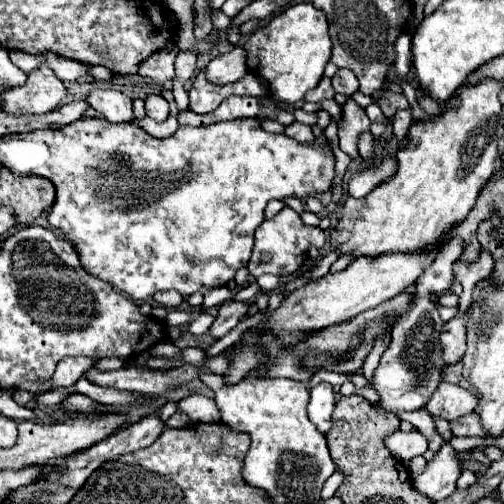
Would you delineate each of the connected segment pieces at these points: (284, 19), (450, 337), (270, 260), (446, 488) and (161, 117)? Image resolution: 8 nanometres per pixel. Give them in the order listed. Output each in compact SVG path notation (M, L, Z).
M312 2L296 4L274 16L268 26L256 30L244 44L248 52L248 68L268 84L268 94L276 106L292 106L304 98L304 94L318 86L324 66L328 64L332 42L328 36L326 14L312 6Z
M468 312L446 322L440 334L440 346L444 348L442 356L446 364L454 364L464 356L464 326L468 320Z
M284 206L274 218L264 220L262 226L256 230L256 244L254 244L254 252L252 258L248 262L248 270L254 278L258 278L260 274L276 274L276 276L288 276L294 274L302 264L304 264L304 254L310 248L322 248L324 246L324 232L316 226L304 226L300 216Z
M442 444L436 456L426 464L424 472L414 478L414 488L428 496L432 502L444 500L456 488L460 476L460 460L450 444Z
M150 94L144 100L144 108L146 108L146 116L150 116L156 122L164 122L168 118L168 102L160 96L160 94Z

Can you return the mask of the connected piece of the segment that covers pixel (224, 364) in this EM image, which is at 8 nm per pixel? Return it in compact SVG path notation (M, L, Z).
M218 354L218 356L212 356L208 358L208 368L214 372L214 374L220 374L224 372L224 368L228 368L228 356L226 354Z

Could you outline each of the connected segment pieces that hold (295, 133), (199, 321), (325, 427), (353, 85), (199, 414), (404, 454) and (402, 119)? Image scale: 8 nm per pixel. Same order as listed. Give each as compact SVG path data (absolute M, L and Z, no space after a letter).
M294 122L294 124L286 126L286 136L294 138L294 140L296 140L296 142L300 142L300 144L314 142L312 128L310 128L310 126L306 126L306 124L300 124L300 122Z
M200 315L200 318L196 318L188 324L187 331L195 336L203 335L208 331L214 320L214 316Z
M322 382L316 388L310 390L310 402L308 402L308 416L314 422L314 426L322 432L328 434L328 430L332 428L332 410L334 410L334 392L332 386Z
M338 68L338 72L332 76L332 86L336 92L342 92L346 96L352 96L358 92L358 78L348 68Z
M192 394L178 402L178 410L192 416L194 422L220 422L220 410L212 398L202 394Z
M396 430L394 434L386 436L386 448L392 452L396 460L408 462L410 458L426 452L428 440L418 430L412 430L412 432Z
M397 110L393 117L393 132L397 138L401 140L406 138L407 132L411 124L413 123L413 117L411 110Z

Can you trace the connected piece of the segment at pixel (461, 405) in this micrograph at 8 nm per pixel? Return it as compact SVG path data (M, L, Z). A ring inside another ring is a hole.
M440 382L440 386L432 394L432 398L428 400L426 410L432 416L440 416L450 422L450 420L462 418L464 414L470 414L476 408L476 404L478 404L478 398L474 394L470 394L468 390L464 390L456 384Z

